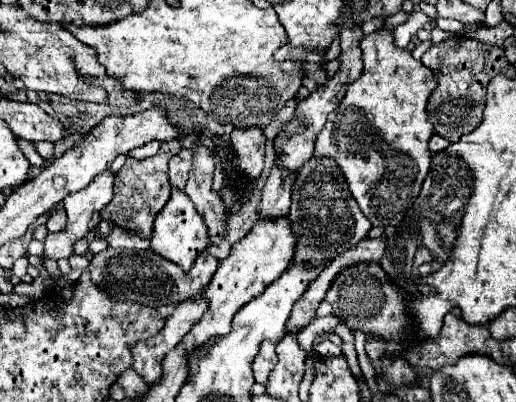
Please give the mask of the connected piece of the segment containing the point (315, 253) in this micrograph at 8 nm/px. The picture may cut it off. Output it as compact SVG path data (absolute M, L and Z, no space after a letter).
M312 157L304 163L300 175L296 175L288 221L292 225L292 233L298 237L292 257L294 263L330 263L336 255L356 247L372 227L362 215L356 199L352 199L340 167L336 167L328 157Z

